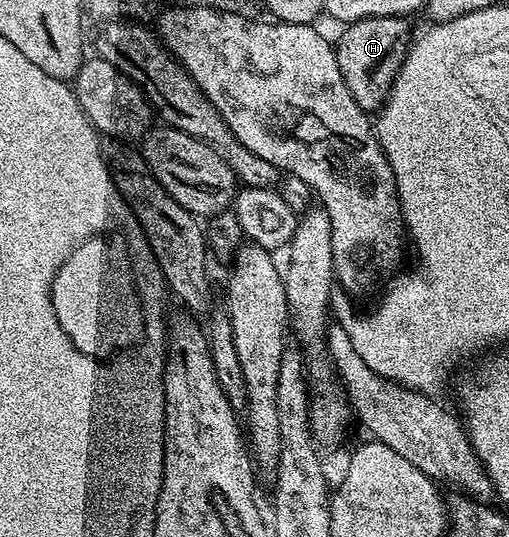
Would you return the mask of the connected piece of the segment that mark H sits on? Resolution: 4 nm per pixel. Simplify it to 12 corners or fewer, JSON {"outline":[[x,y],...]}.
{"outline":[[376,16],[335,40],[343,82],[376,113],[411,43],[410,21]]}

